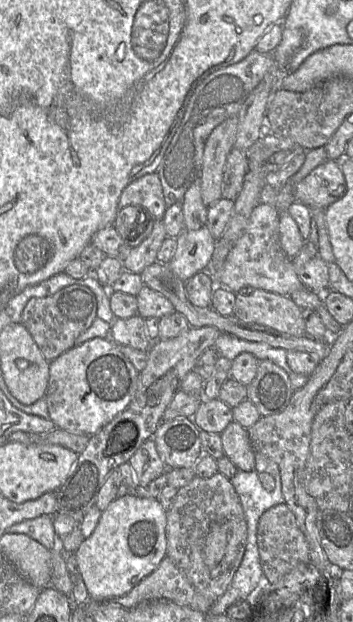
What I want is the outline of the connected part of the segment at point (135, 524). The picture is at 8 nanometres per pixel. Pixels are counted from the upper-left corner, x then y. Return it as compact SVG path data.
M125 495L108 505L92 535L74 552L91 601L123 596L157 569L166 557L166 524L167 512L155 498Z

